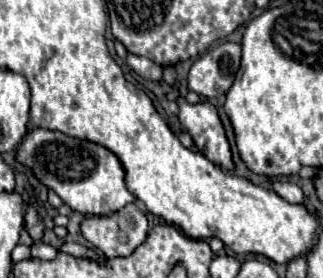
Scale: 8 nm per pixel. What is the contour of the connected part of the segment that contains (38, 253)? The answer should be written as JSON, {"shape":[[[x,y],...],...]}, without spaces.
{"shape":[[[33,242],[33,246],[31,246],[31,256],[35,256],[35,258],[53,260],[55,254],[57,254],[57,250],[45,242]]]}

